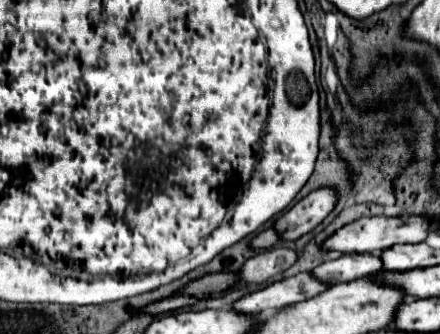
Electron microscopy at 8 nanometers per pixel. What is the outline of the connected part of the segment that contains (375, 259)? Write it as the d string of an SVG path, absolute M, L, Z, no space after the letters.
M346 254L334 260L328 260L314 268L314 274L320 280L326 280L328 284L338 284L338 282L348 282L356 278L364 278L368 274L380 272L382 270L382 258L376 254Z

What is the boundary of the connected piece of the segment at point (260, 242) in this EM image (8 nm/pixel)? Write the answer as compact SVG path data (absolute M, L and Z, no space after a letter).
M268 228L268 230L264 230L264 232L260 232L258 236L252 238L254 248L272 248L278 242L280 242L280 234L274 228Z

